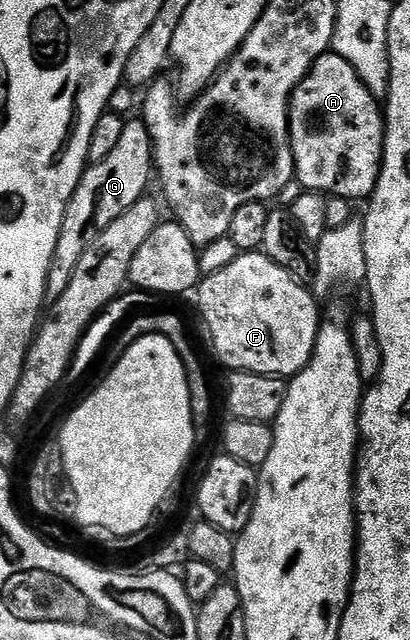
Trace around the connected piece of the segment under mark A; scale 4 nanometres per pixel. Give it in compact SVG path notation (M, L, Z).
M330 50L326 55L320 56L318 62L314 62L306 78L302 78L288 100L288 134L294 154L295 179L302 182L305 190L321 194L335 193L337 197L351 202L364 202L371 197L380 177L380 164L384 161L386 131L381 105L379 108L376 104L379 104L377 97L366 90L354 66L350 66L346 58Z

